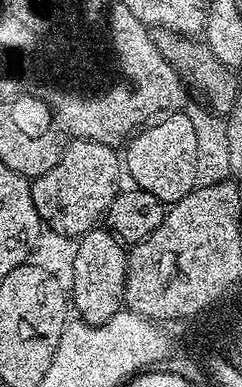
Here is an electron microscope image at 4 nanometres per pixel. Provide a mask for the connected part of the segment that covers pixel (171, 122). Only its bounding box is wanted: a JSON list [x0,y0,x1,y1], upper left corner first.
[126,111,197,206]

